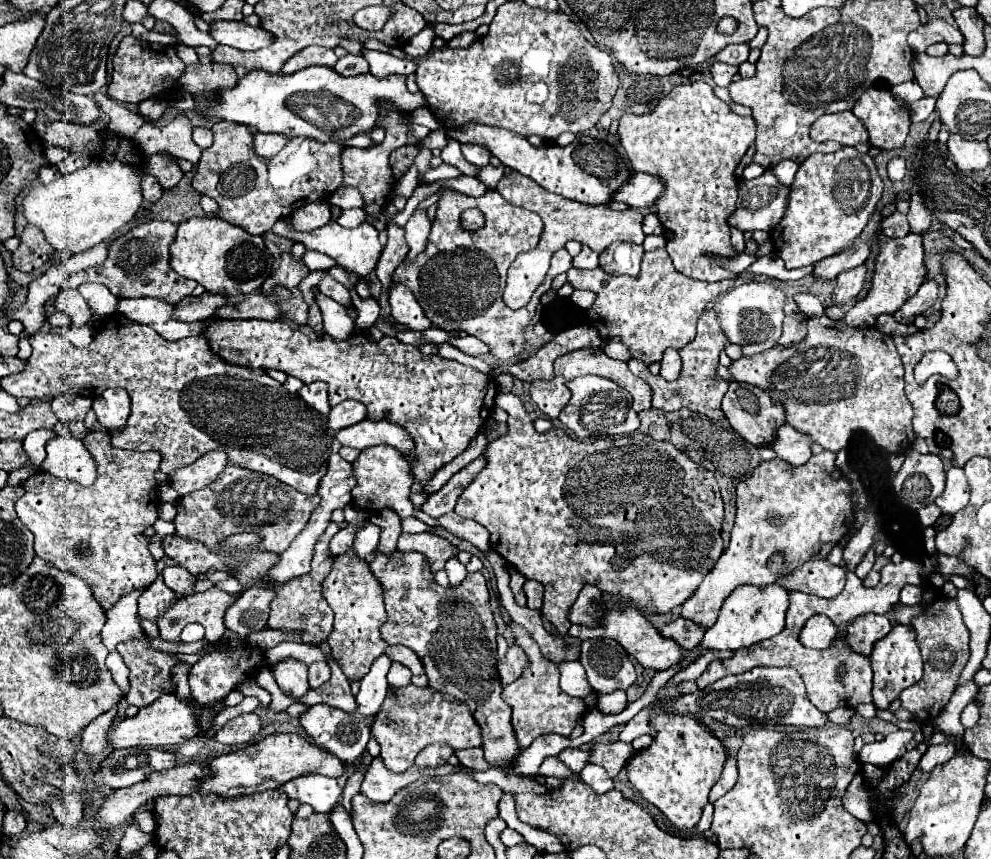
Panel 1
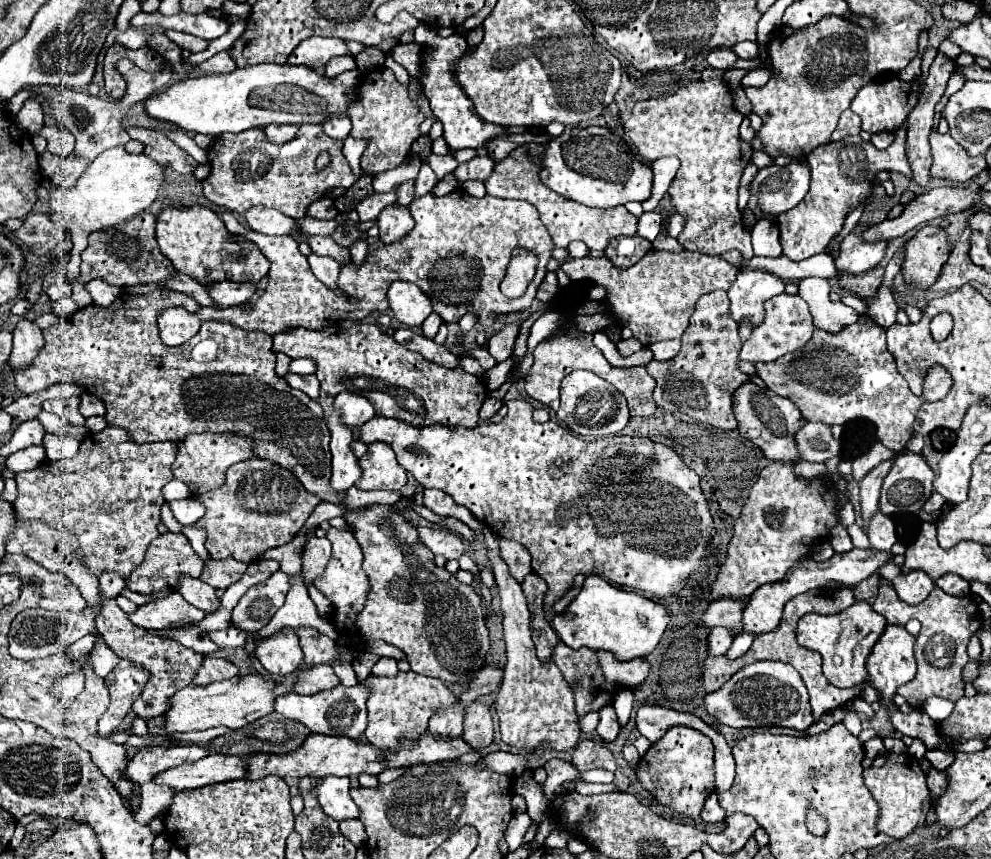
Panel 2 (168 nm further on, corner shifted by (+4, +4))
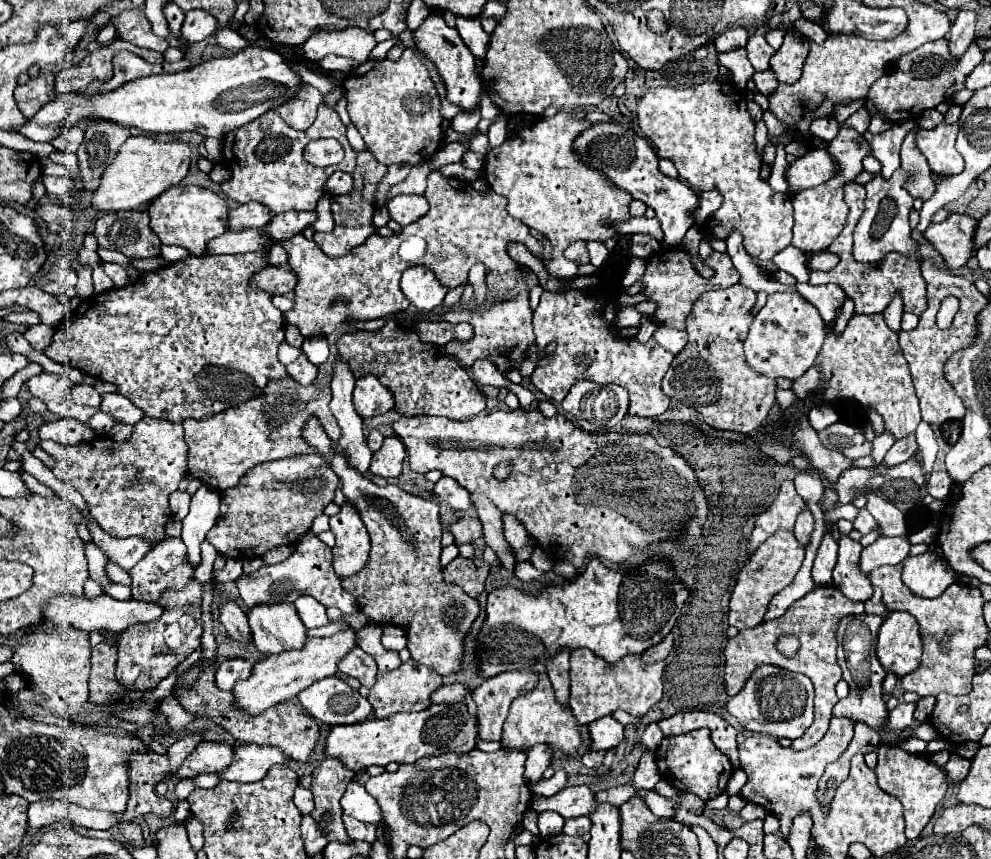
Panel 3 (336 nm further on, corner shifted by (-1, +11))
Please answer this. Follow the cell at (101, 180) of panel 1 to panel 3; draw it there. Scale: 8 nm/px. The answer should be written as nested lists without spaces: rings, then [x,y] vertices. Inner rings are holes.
[[[148,135],[130,137],[114,163],[106,169],[102,185],[92,195],[92,207],[98,211],[120,211],[120,209],[144,209],[152,199],[172,185],[178,185],[190,169],[192,147],[182,141],[156,141]]]

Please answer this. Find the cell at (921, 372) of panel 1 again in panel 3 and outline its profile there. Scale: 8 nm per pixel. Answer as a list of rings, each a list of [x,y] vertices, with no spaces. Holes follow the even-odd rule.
[[[880,313],[854,315],[842,337],[830,333],[822,345],[822,353],[818,353],[816,365],[820,365],[820,389],[816,393],[820,399],[854,399],[874,407],[896,439],[912,433],[922,421],[908,361],[898,345],[898,335],[892,333]]]

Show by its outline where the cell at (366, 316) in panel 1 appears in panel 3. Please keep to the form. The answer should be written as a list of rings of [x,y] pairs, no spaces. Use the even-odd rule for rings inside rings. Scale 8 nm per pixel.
[[[322,195],[320,199],[318,199],[318,205],[316,205],[316,221],[314,221],[314,225],[312,225],[312,229],[314,231],[330,231],[330,229],[334,229],[334,221],[332,221],[332,213],[330,213],[330,195]]]

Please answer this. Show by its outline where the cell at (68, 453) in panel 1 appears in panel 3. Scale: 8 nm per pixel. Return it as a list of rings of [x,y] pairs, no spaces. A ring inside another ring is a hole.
[[[54,419],[40,427],[40,439],[58,441],[64,445],[78,445],[86,443],[94,437],[94,431],[88,425],[82,425],[74,419]]]

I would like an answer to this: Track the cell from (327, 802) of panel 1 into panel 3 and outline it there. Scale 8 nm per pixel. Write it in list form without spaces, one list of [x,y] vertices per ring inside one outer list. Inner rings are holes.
[[[352,781],[342,797],[342,809],[346,815],[356,817],[362,823],[380,823],[382,821],[382,809],[378,801],[358,783]]]

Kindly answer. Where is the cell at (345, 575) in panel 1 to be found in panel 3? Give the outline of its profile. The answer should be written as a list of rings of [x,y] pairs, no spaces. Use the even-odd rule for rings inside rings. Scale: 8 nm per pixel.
[[[346,501],[340,513],[330,517],[330,531],[336,537],[336,545],[332,549],[332,565],[336,575],[342,579],[358,573],[358,569],[362,569],[368,561],[370,539],[366,525],[352,503]]]

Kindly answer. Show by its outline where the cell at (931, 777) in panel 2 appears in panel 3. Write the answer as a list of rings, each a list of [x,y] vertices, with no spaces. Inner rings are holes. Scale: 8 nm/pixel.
[[[950,753],[950,761],[946,763],[944,771],[946,771],[948,783],[960,783],[970,771],[970,759],[964,759],[956,753]]]

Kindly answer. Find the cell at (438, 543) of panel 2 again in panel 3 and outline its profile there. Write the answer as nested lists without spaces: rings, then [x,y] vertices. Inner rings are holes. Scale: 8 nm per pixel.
[[[462,517],[458,519],[454,525],[448,527],[452,533],[454,533],[454,539],[456,543],[472,543],[476,541],[478,537],[482,537],[482,523],[478,517]]]

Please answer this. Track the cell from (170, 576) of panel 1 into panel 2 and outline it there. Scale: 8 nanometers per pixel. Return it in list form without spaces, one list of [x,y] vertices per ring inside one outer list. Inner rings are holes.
[[[181,574],[177,576],[177,592],[193,606],[205,610],[207,614],[213,612],[213,608],[217,608],[219,600],[215,598],[215,588],[211,588],[209,584],[201,582],[199,578]]]

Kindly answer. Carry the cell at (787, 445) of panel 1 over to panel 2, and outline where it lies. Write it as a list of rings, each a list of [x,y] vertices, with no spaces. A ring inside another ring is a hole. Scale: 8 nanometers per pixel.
[[[803,424],[795,432],[795,444],[801,460],[807,462],[823,462],[841,454],[841,444],[831,436],[831,428],[825,424]]]

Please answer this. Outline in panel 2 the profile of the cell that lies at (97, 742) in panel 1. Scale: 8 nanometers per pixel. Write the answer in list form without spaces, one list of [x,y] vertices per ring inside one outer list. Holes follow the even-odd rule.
[[[121,660],[117,664],[117,668],[105,676],[111,704],[97,722],[99,738],[107,738],[121,724],[125,714],[131,710],[133,700],[141,694],[141,688],[145,686],[147,678],[149,678],[149,674],[143,668],[129,664],[129,660]]]

